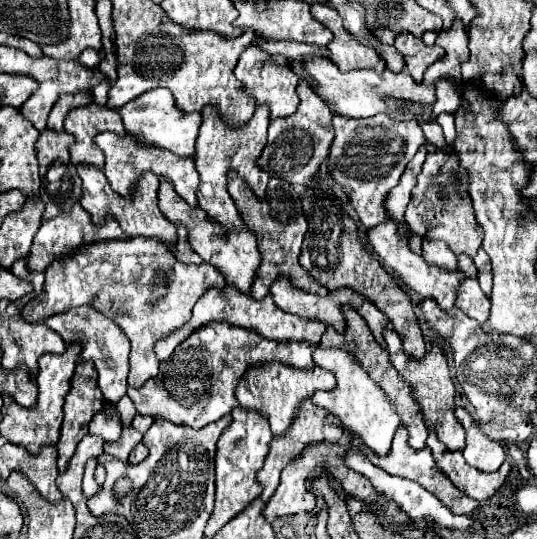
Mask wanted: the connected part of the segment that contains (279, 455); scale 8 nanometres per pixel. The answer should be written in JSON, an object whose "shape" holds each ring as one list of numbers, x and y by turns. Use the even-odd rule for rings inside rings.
{"shape":[[307,399,307,403,301,405,301,411,297,415,297,423,293,423,293,431,289,431,289,435,285,435,285,439,273,439,271,441,271,449,269,449,267,459,265,459,265,465,257,473,257,481,263,487,263,493,259,495,259,499,263,503,267,503,269,497,273,497,273,493,277,489,277,483,279,483,279,473,283,471,283,467,289,465,291,461,295,461,297,457,301,457,301,453,309,445,323,443,323,441,325,443,339,443,343,439,343,431,337,427,339,424,340,421,337,417,329,417,329,415,321,415,321,411,313,411,313,403]]}

